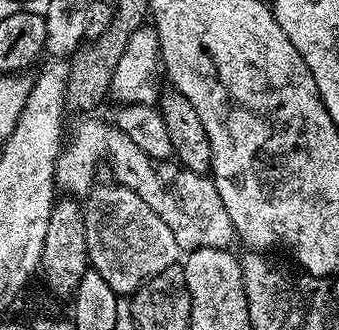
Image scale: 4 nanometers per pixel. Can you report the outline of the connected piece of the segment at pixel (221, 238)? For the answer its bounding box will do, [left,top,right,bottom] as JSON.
[56,116,235,252]

